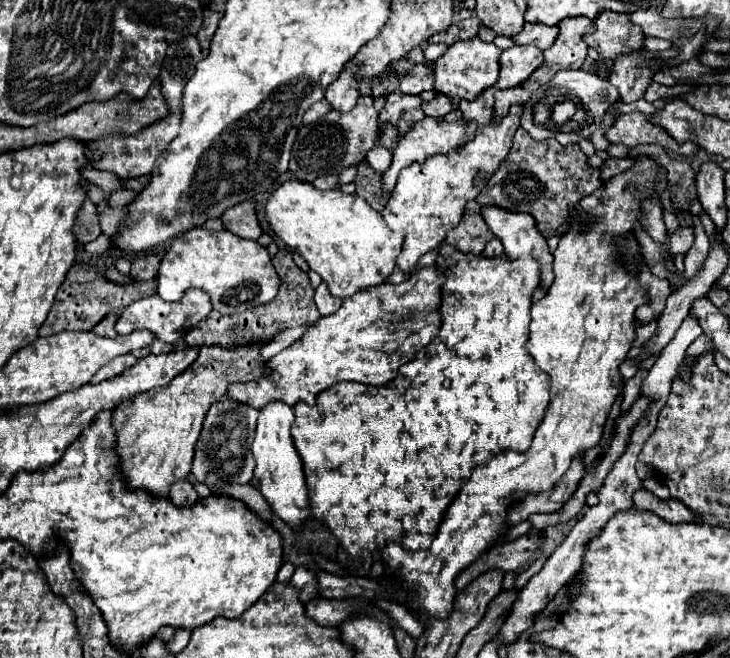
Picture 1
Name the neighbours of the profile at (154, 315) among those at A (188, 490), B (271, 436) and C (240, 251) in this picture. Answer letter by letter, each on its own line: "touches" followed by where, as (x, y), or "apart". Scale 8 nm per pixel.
A: apart
B: apart
C: touches (184, 295)

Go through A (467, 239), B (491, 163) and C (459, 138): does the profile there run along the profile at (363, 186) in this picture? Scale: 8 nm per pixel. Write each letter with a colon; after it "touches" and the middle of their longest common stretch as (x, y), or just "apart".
A: apart
B: touches (386, 203)
C: touches (381, 188)

